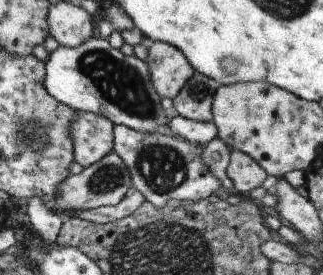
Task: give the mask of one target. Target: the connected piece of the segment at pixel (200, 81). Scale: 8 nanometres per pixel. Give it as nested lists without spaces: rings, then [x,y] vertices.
[[[194,71],[180,92],[171,99],[172,113],[193,121],[210,122],[211,102],[218,86],[214,80]]]

